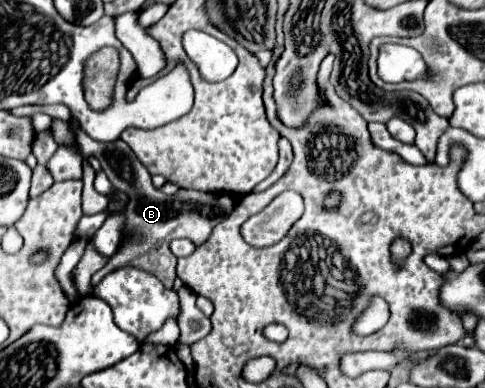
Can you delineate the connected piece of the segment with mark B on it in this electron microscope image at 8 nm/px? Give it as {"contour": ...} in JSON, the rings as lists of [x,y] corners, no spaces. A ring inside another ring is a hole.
{"contour":[[[74,123],[74,133],[78,135],[78,143],[82,145],[84,157],[90,157],[90,155],[96,157],[100,161],[106,177],[110,179],[110,183],[118,191],[124,191],[128,195],[126,227],[130,231],[134,231],[134,233],[138,231],[142,235],[142,239],[136,239],[134,243],[122,245],[118,249],[118,253],[110,257],[106,267],[102,267],[92,277],[92,285],[98,285],[98,281],[102,281],[108,273],[130,265],[130,267],[152,273],[154,277],[158,277],[164,283],[164,287],[172,289],[174,279],[176,279],[176,257],[168,249],[168,243],[172,239],[190,239],[196,247],[202,245],[210,237],[212,229],[220,221],[224,221],[224,217],[228,217],[228,213],[232,213],[238,197],[234,197],[232,193],[204,193],[204,191],[196,191],[196,189],[178,189],[176,195],[168,197],[152,185],[148,169],[144,169],[144,165],[140,165],[138,157],[132,153],[132,149],[128,149],[128,145],[124,145],[122,139],[116,139],[110,143],[94,141],[76,123]]]}

